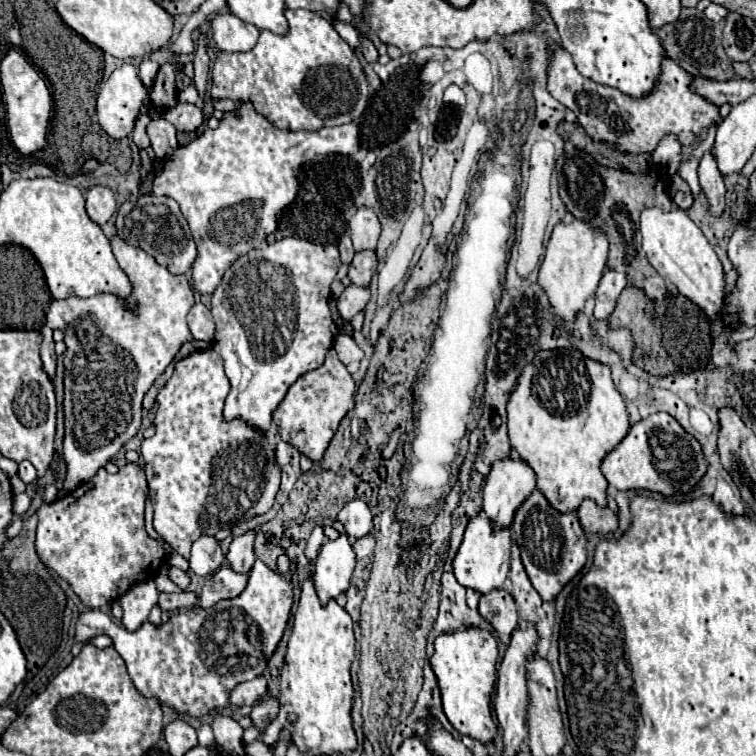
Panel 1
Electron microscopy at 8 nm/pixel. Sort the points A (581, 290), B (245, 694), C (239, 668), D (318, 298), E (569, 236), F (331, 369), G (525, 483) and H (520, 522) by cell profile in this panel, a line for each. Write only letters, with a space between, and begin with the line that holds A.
A E
B
C
D
F
G
H

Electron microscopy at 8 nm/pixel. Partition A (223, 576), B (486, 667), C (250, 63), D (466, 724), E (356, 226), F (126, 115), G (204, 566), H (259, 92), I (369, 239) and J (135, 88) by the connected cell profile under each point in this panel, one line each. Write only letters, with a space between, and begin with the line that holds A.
A
B D
C H
E I
F J
G

